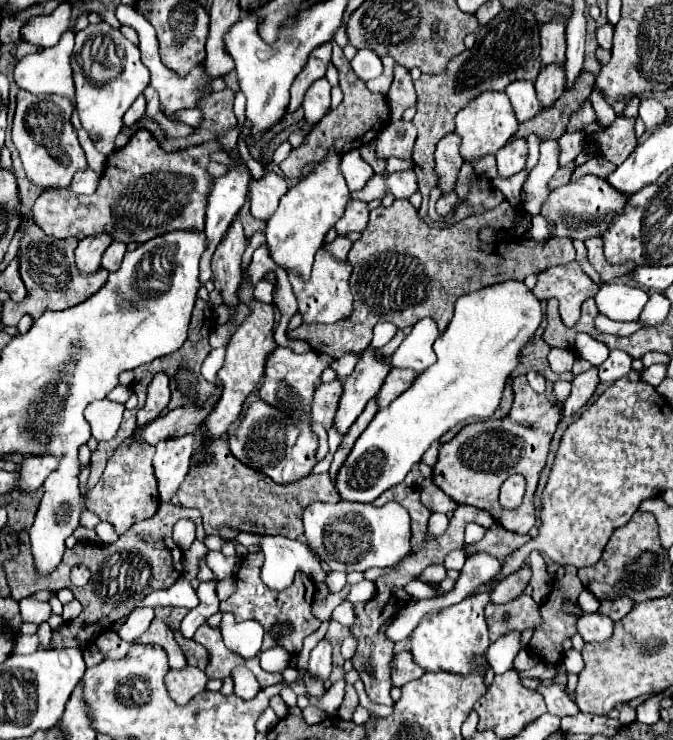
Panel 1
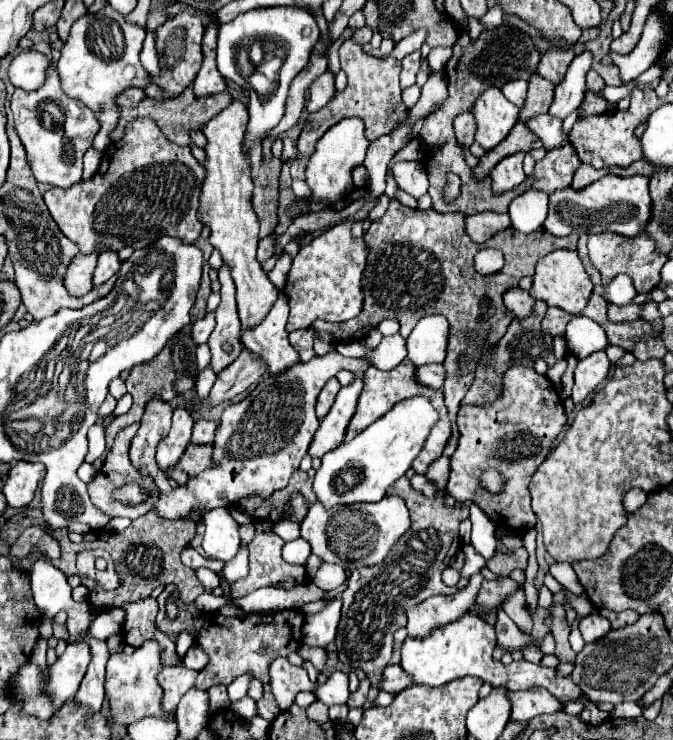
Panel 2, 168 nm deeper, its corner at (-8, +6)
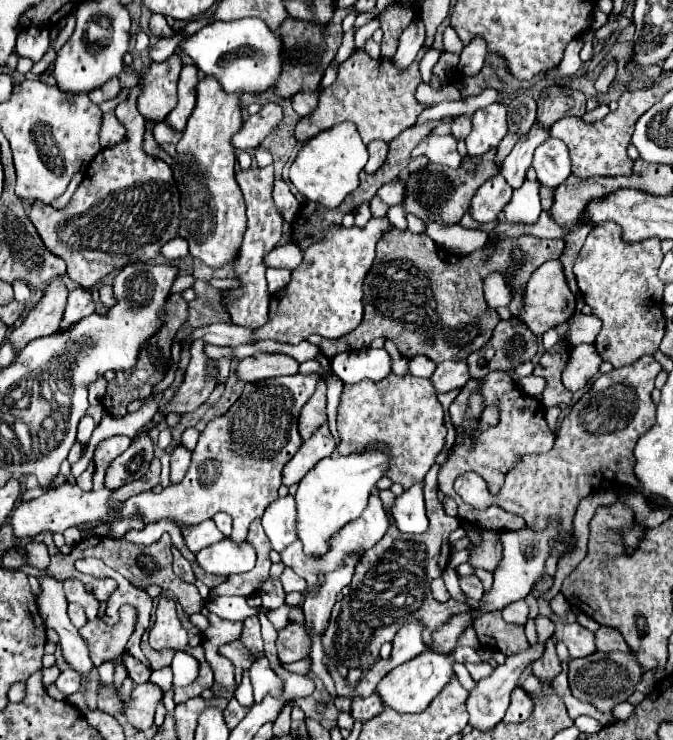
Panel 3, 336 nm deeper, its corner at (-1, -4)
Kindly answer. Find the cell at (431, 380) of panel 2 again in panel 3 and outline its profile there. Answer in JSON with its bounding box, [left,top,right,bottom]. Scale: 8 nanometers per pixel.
[431,362,469,392]

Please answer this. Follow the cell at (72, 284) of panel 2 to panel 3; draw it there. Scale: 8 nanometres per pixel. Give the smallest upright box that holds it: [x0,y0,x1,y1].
[9,278,69,352]

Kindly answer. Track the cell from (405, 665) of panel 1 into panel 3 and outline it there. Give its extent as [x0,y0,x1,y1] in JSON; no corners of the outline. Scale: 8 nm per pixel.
[351,694,385,722]

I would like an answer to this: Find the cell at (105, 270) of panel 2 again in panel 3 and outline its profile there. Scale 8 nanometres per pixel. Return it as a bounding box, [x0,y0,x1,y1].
[59,288,95,332]

